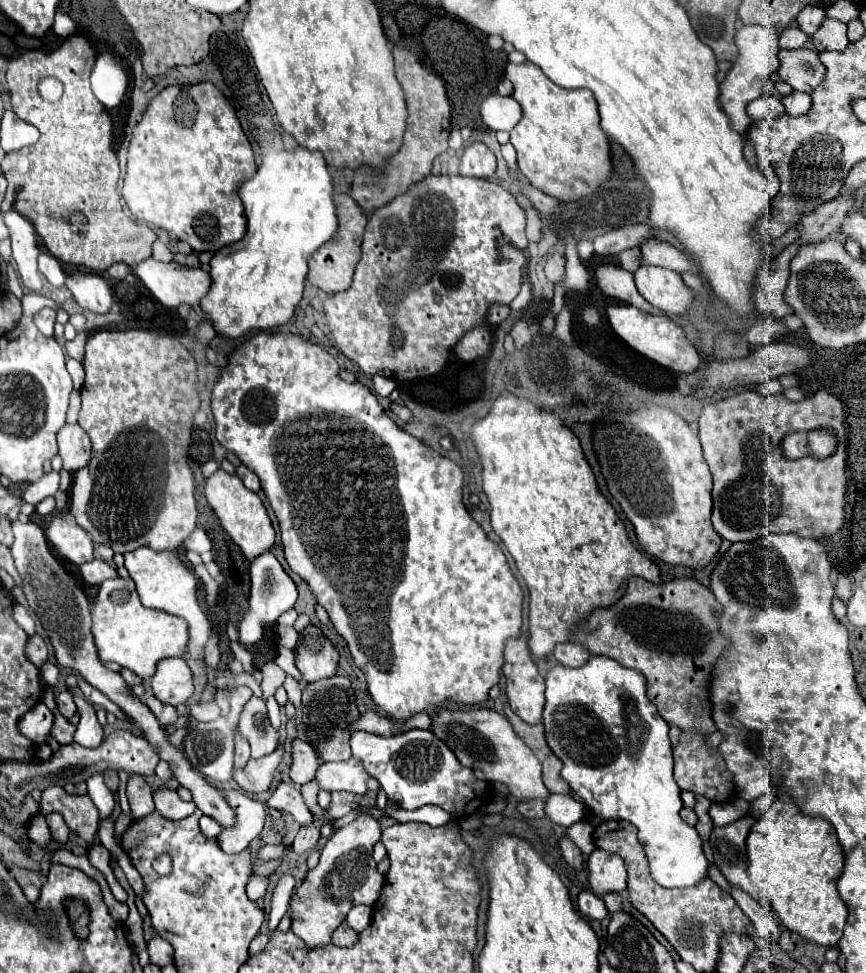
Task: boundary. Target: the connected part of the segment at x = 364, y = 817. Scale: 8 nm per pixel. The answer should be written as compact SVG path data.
M361 812L351 824L333 832L317 868L307 872L305 882L295 890L291 898L291 930L305 940L307 946L323 946L331 942L333 930L345 920L347 912L355 904L373 904L383 888L383 876L373 862L373 846L381 838L381 828L375 818Z

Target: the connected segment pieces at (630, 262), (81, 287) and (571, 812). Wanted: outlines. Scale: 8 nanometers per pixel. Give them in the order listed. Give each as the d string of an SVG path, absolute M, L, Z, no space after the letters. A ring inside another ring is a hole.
M631 248L631 250L625 250L621 252L619 256L619 264L627 270L627 272L635 272L639 266L641 266L641 248Z
M75 272L67 276L65 286L71 290L75 302L93 314L105 314L113 302L111 290L101 276Z
M549 794L545 802L545 814L553 824L561 824L561 826L575 824L579 820L589 820L593 826L603 822L599 816L591 816L581 802L573 800L571 794Z

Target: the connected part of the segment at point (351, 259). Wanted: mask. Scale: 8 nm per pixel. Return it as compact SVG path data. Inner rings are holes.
M337 194L333 200L335 200L335 206L337 206L337 220L339 220L337 234L335 234L333 240L329 240L325 246L321 246L321 250L317 250L313 254L313 258L309 260L309 274L307 274L307 278L313 286L317 286L319 290L329 292L329 294L343 292L351 286L355 266L361 258L363 230L365 230L365 224L367 224L365 214L361 212L357 202L349 194Z

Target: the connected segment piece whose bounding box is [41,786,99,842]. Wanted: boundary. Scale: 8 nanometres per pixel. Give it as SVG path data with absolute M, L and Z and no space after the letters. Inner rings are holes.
M53 786L43 792L41 796L41 814L49 812L61 812L67 826L85 842L93 840L97 834L97 822L99 822L99 810L89 798L89 794L83 796L71 796L63 788Z

